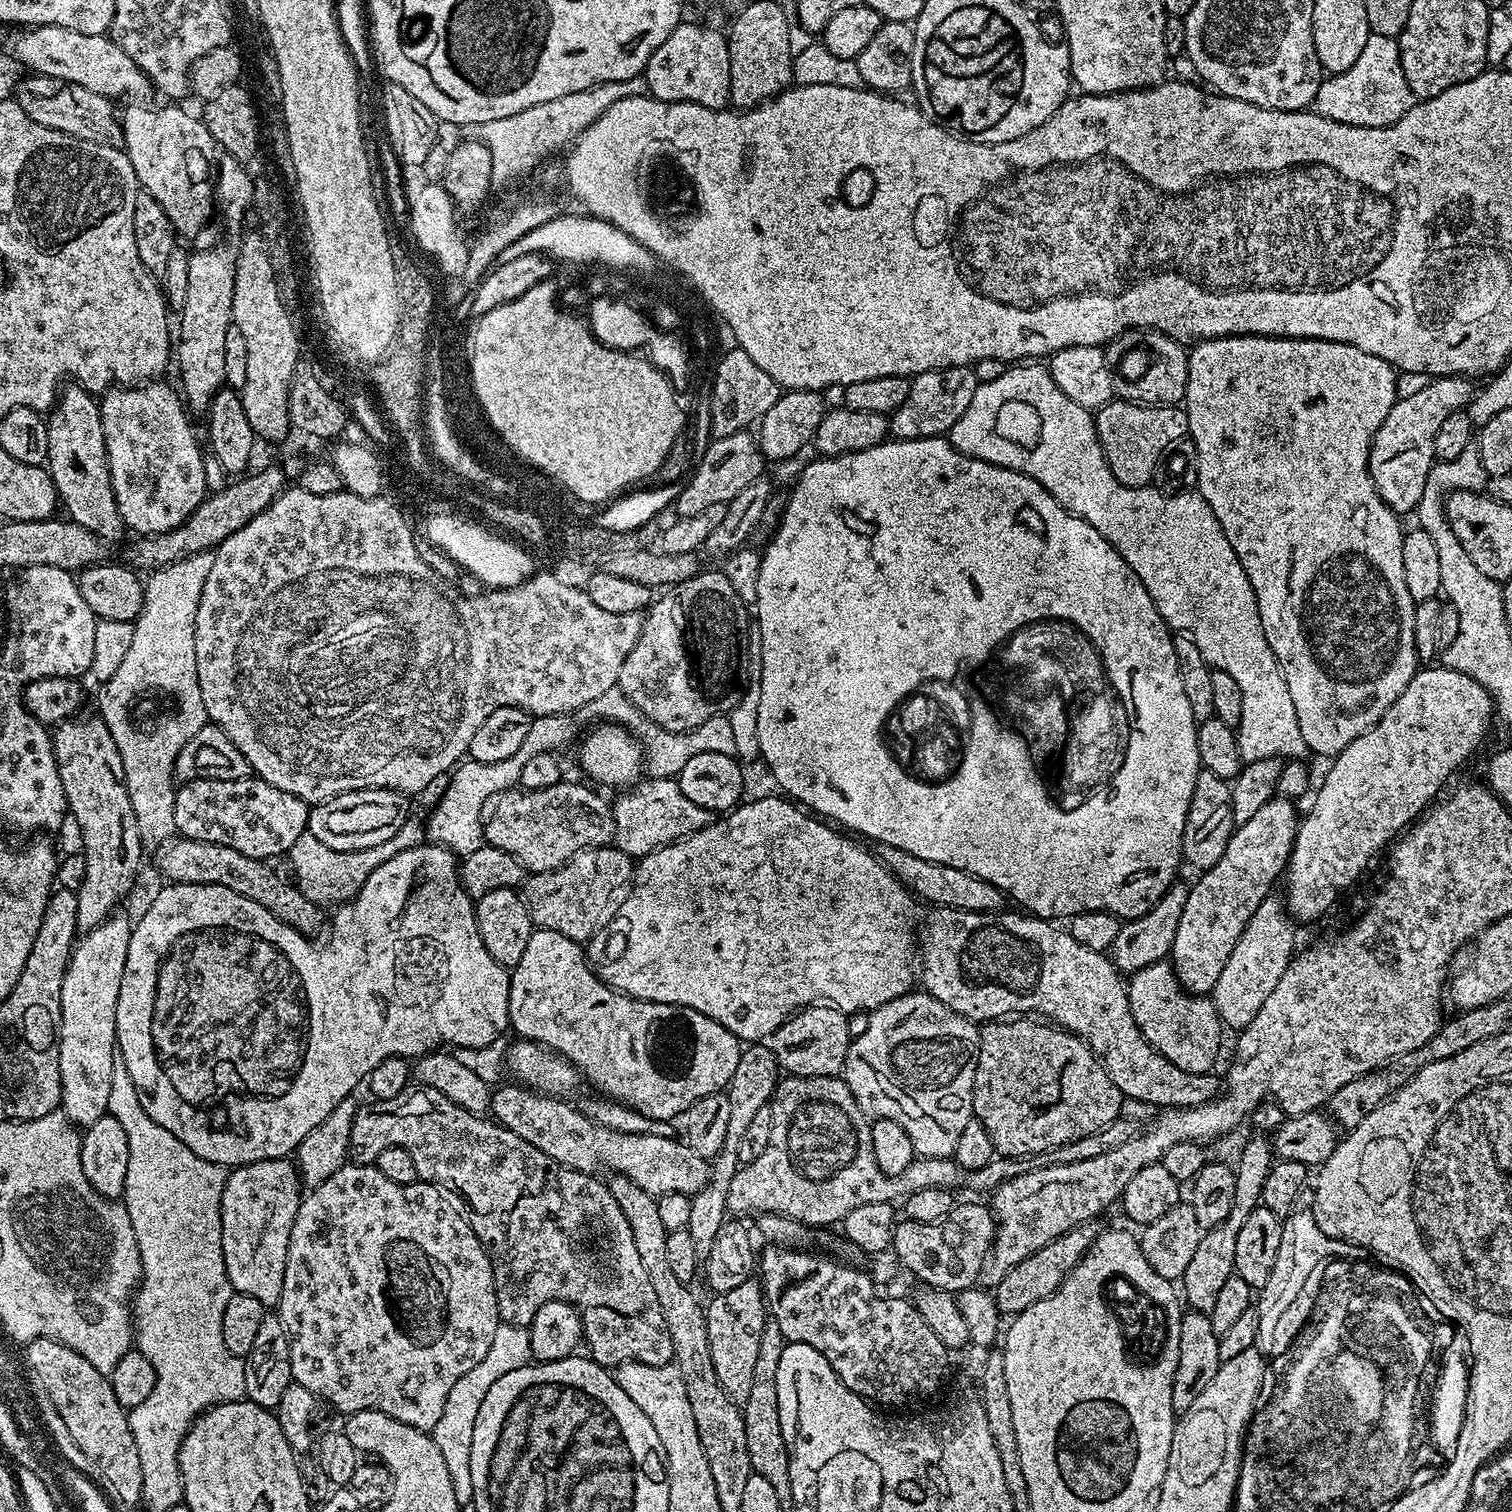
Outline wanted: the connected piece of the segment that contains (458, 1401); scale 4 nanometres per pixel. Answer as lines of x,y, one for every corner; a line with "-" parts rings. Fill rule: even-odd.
499,1324
494,1330
494,1342
490,1342
490,1350
486,1350
486,1358
478,1362
458,1382
454,1382
454,1390
446,1398
446,1406
442,1406
442,1416
430,1430
432,1441
438,1446
438,1454
446,1461
446,1470
450,1470
450,1482
454,1486
454,1494
460,1501
471,1501
472,1498
472,1443
474,1430
481,1423
486,1401
495,1389
496,1382
502,1380
507,1372
515,1368
523,1368
529,1363
527,1327
518,1324

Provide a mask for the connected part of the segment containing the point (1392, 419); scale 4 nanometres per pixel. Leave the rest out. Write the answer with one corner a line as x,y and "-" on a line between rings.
1440,378
1435,381
1435,390
1414,394
1414,398
1397,399
1396,405
1386,416
1380,429
1372,439
1372,450
1368,453
1368,477
1376,487
1376,493
1387,508
1397,514
1412,512
1416,503
1426,496
1427,475
1436,455
1434,454
1434,436
1438,426
1447,418
1452,396
1448,392
1464,392
1469,381
1464,378

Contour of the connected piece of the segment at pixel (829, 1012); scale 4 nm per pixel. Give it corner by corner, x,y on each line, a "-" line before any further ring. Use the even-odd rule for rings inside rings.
816,1002
793,1012
770,1037
770,1047
777,1065
794,1076
837,1075
848,1056
848,1020
845,1013
828,1002

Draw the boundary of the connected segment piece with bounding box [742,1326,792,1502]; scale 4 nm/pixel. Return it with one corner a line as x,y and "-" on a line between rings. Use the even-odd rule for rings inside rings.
775,1326
765,1327
758,1347
755,1349
756,1361
752,1364
752,1385
748,1388
748,1397
742,1400
744,1425
746,1426
746,1450
750,1450
750,1462
753,1472
762,1474
770,1486
774,1486
774,1494
782,1502
791,1501
790,1470
788,1469
788,1451
780,1433
778,1410
776,1409
776,1371
778,1358
784,1349
785,1339
780,1329

